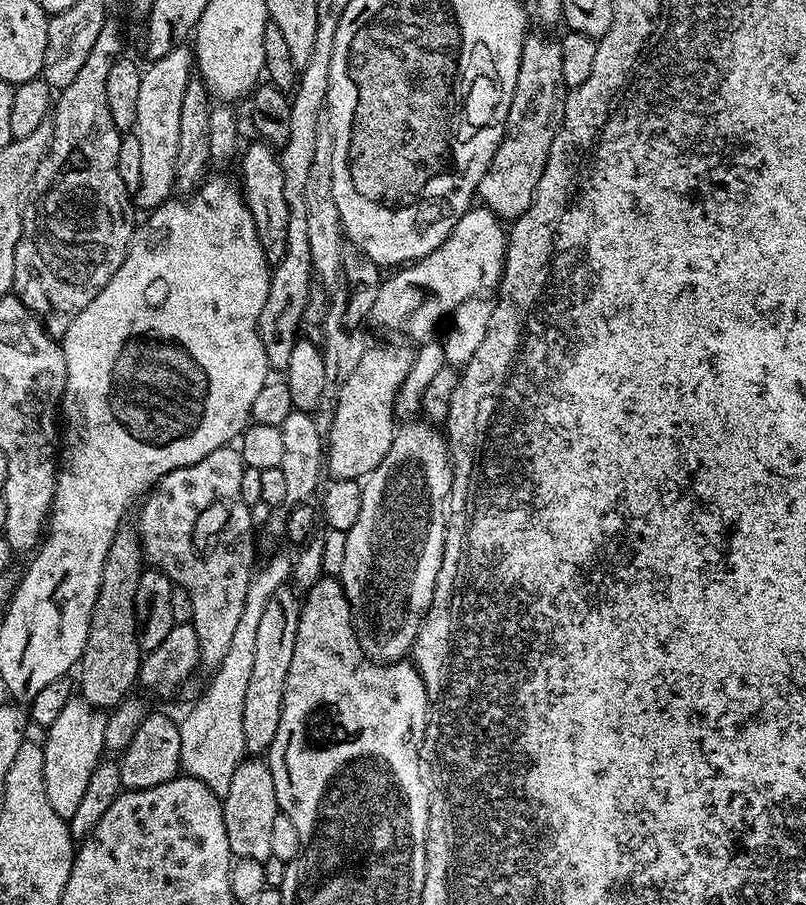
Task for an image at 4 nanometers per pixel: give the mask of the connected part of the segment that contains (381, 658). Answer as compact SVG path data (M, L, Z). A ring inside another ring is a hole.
M408 422L408 424L399 429L394 438L394 442L390 446L390 450L386 450L386 458L382 458L382 462L378 462L376 469L362 480L362 510L358 514L358 522L354 522L354 526L350 526L350 530L346 536L346 556L343 559L342 570L338 575L339 582L344 588L346 598L352 607L352 624L356 628L356 636L360 639L360 648L369 660L376 661L377 664L394 664L405 659L404 656L413 651L416 643L416 635L420 633L420 625L425 616L428 614L428 607L432 605L434 598L434 590L438 582L438 570L442 566L442 558L444 557L444 538L446 535L446 509L448 506L448 498L452 495L452 458L448 451L448 441L445 433L440 432L439 427L433 426L431 423L412 424L416 422Z

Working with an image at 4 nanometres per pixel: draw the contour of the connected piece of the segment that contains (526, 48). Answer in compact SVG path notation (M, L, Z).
M525 35L524 38L522 62L518 66L518 82L514 86L514 98L510 102L504 137L498 150L494 150L494 158L486 174L482 174L482 182L478 189L479 203L504 222L514 222L532 204L538 182L546 170L546 158L550 158L550 146L554 142L561 122L564 121L564 111L570 91L564 85L562 78L562 46L559 39L543 40L540 36L532 35Z

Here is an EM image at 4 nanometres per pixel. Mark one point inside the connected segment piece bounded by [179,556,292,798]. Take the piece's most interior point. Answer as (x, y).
(213, 746)

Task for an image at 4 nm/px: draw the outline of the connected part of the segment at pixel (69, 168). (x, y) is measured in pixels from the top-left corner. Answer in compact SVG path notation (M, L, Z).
M109 18L74 82L59 89L50 113L52 141L40 159L30 185L32 213L29 216L27 213L20 241L14 250L14 295L44 323L49 334L57 338L66 334L70 322L74 322L74 318L94 302L106 282L114 278L132 245L134 200L118 175L118 146L122 132L114 126L110 102L106 102L106 77L112 63L121 59L123 48L124 36L115 19Z

